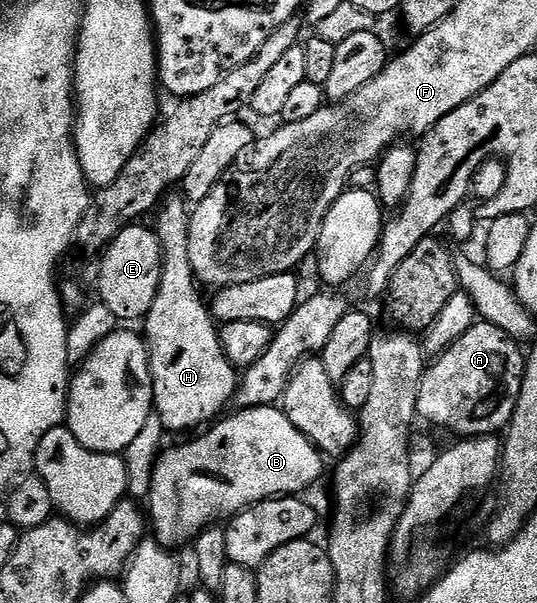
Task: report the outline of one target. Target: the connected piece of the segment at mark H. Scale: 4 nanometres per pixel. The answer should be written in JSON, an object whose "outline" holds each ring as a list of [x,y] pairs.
{"outline":[[[171,198],[162,200],[157,211],[159,220],[153,223],[153,230],[163,246],[163,273],[153,309],[149,309],[145,320],[145,342],[155,394],[153,411],[161,417],[168,432],[191,431],[202,423],[218,420],[228,410],[227,402],[234,400],[240,380],[219,339],[220,328],[215,316],[208,304],[199,300],[201,287],[189,261],[191,216],[188,204],[182,198]]]}

